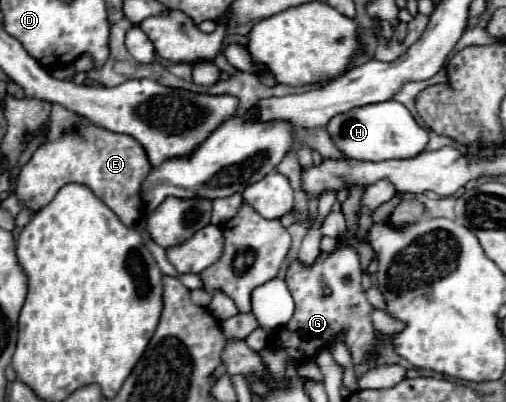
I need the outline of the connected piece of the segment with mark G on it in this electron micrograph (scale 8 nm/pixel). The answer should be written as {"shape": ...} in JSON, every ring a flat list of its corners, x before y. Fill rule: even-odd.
{"shape":[[345,247,337,249,331,255,321,253,313,267,303,267,299,261,293,261,287,269,285,281,295,299,295,313,291,321,275,335,275,343,259,351,267,369,275,377,283,377,287,359,303,361,305,357,313,357,321,347,327,347,331,341,335,341,343,327,349,329,345,341,351,349,353,363,365,361,377,339,377,333,371,325,373,307,367,303,365,293,361,289,361,267,357,251,353,247],[325,285,331,287,331,295,323,295]]}

